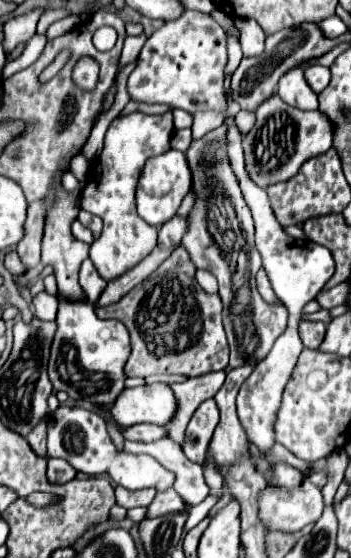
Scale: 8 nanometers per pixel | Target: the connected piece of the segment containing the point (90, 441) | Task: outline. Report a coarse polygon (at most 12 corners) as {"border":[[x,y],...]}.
{"border":[[61,404],[47,454],[127,490],[173,488],[151,456],[117,452],[105,420]]}

